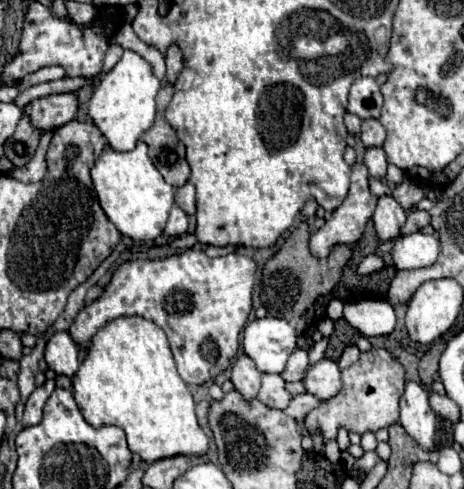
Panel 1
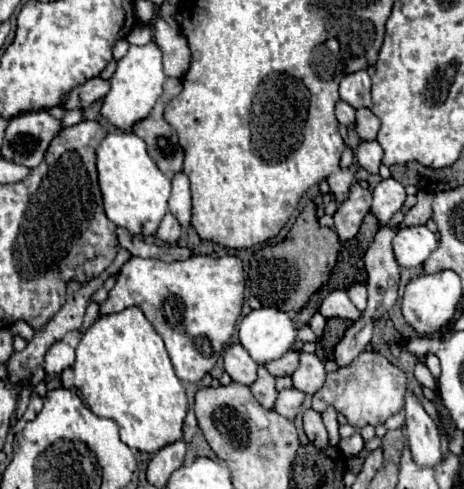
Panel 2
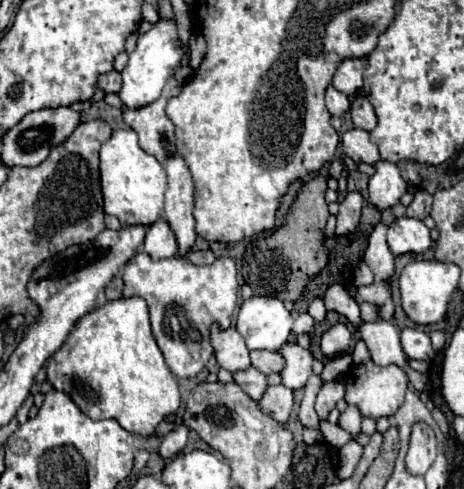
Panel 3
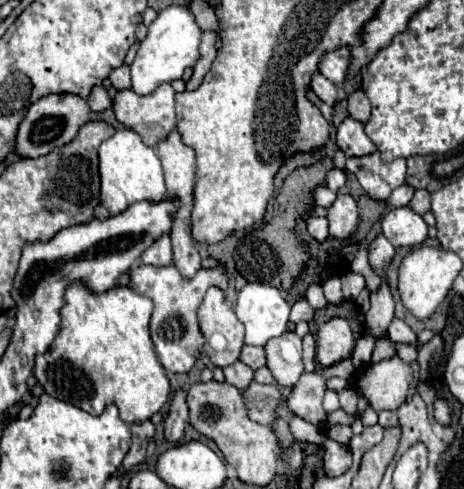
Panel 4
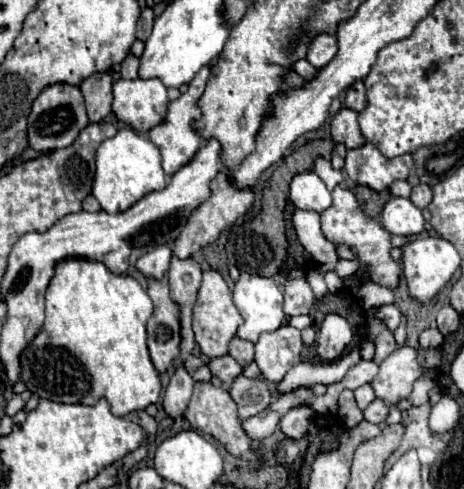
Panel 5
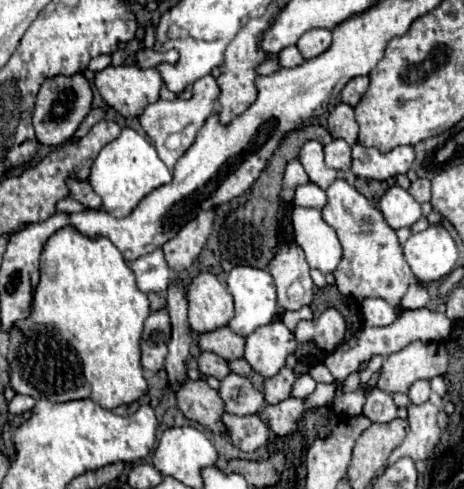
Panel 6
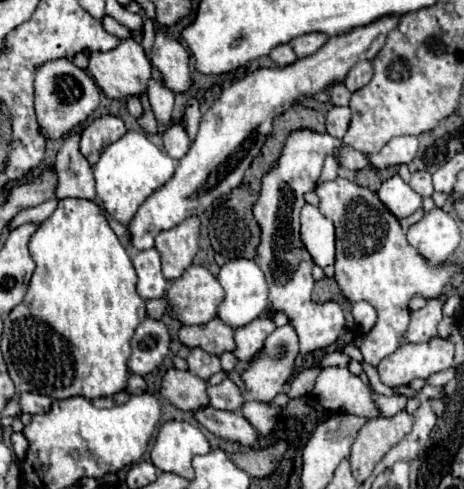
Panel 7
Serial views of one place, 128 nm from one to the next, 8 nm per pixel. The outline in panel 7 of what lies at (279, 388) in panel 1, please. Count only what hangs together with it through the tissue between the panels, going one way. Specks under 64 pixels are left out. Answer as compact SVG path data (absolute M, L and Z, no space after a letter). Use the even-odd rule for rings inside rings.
M192 348L190 350L190 356L188 356L188 370L196 376L200 376L202 380L208 380L212 374L220 372L222 366L220 366L220 358L214 356L214 354L208 354L200 348Z

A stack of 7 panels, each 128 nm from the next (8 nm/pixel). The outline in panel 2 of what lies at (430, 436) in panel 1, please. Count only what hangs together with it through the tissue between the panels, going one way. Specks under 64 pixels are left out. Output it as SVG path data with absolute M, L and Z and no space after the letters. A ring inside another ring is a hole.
M414 392L406 394L404 412L406 412L406 428L404 428L406 442L412 450L414 460L420 466L436 466L442 458L440 434Z

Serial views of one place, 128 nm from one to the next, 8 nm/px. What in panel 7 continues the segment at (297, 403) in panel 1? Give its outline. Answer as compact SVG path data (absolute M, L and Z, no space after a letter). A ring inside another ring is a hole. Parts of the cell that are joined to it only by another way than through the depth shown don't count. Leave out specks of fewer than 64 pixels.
M228 376L218 386L208 386L208 398L212 408L230 410L230 412L238 412L246 404L246 396Z

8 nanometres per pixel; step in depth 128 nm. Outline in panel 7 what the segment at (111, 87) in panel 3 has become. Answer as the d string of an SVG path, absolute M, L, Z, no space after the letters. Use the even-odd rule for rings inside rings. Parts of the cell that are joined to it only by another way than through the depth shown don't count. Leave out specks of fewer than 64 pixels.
M156 32L156 40L150 52L150 62L164 76L164 86L174 92L186 92L190 88L190 54L180 40L170 38L164 32Z

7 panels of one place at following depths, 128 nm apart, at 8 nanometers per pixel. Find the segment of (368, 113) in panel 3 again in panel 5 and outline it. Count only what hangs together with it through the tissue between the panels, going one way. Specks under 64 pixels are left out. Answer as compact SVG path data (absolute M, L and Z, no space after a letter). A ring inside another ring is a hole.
M358 80L354 82L348 92L346 92L346 98L344 98L344 106L354 110L354 112L362 112L366 108L368 100L366 100L366 90L364 90L364 84Z

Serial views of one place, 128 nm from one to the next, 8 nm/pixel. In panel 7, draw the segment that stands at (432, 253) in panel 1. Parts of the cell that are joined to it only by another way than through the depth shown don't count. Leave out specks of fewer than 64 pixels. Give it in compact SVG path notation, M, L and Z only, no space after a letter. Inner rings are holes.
M392 176L380 186L378 198L398 220L412 216L422 204L422 198L400 176Z

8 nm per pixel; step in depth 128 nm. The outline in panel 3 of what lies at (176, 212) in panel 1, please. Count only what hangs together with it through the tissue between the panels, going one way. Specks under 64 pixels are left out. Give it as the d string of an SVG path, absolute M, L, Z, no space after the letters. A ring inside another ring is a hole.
M158 220L156 224L150 226L146 240L144 240L144 252L156 260L172 258L178 252L176 236L166 220Z

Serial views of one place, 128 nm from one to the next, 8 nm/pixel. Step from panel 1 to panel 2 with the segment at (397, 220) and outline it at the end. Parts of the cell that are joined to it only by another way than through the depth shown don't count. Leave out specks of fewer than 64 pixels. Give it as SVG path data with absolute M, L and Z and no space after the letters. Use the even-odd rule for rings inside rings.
M388 178L388 180L382 180L374 188L372 194L374 194L372 214L378 218L380 226L388 226L390 218L396 214L396 210L402 208L402 204L406 200L404 186L400 182L396 182L394 178Z

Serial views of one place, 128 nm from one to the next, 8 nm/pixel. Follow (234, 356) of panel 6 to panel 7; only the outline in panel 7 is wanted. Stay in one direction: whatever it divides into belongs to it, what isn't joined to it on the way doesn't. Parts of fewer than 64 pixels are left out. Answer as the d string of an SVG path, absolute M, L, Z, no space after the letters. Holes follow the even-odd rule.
M214 318L204 326L182 326L178 338L188 348L202 348L204 352L216 356L222 356L224 352L234 352L236 348L234 330L220 318Z

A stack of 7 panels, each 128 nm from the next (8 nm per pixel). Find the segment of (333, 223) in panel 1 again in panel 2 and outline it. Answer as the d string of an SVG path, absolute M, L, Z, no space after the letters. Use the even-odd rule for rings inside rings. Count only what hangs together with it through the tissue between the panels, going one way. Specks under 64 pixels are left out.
M354 184L350 188L348 200L344 200L334 214L334 230L342 242L352 240L358 234L364 216L370 212L370 206L372 192L364 190L360 184Z

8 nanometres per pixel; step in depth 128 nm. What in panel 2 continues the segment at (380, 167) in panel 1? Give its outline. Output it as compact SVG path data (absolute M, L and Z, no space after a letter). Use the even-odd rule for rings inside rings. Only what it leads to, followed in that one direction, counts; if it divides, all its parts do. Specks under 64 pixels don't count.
M374 140L374 142L362 142L358 146L358 152L356 152L356 158L358 158L358 164L370 172L370 174L378 174L378 168L382 164L382 158L384 158L384 150L380 148L380 144Z

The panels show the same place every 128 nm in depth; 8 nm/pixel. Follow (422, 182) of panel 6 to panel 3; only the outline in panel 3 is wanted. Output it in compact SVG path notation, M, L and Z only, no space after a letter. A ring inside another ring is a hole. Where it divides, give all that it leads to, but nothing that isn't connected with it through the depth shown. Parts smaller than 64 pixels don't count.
M418 190L412 204L408 206L408 216L424 220L432 210L432 194L428 194L426 190Z

